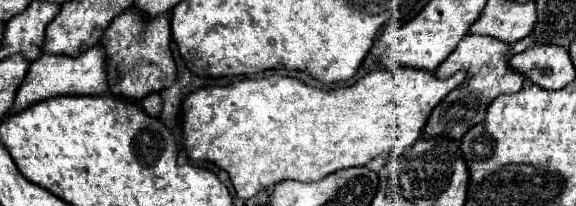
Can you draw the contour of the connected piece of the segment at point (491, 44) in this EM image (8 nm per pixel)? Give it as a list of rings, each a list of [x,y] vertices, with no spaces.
[[[466,35],[458,47],[454,49],[454,53],[450,53],[450,57],[440,63],[440,67],[436,69],[436,77],[440,79],[448,79],[452,77],[456,71],[466,69],[468,77],[466,81],[454,91],[454,95],[448,95],[442,99],[442,103],[432,111],[426,127],[424,127],[424,135],[444,135],[450,139],[462,139],[464,133],[472,127],[478,125],[480,121],[484,121],[486,117],[486,109],[488,105],[504,93],[518,93],[524,85],[524,75],[516,73],[516,69],[510,67],[510,45],[496,41],[494,37],[482,37],[482,35]]]

